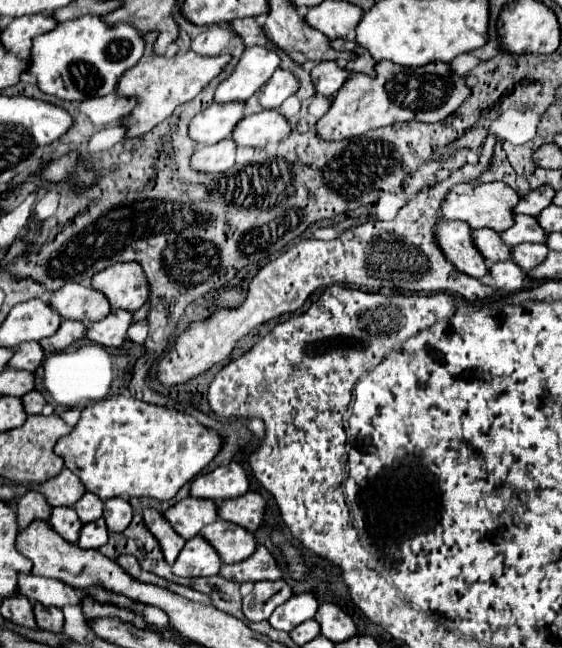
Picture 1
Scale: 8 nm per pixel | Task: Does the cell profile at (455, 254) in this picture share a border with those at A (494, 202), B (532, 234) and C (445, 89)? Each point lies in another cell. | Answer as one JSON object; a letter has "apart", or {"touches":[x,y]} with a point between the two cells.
{"A":{"touches":[460,220]},"B":"apart","C":"apart"}

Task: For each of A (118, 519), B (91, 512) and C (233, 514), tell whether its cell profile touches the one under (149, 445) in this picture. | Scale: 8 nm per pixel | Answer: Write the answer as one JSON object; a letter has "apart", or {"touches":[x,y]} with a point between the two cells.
{"A":{"touches":[117,496]},"B":{"touches":[95,495]},"C":"apart"}

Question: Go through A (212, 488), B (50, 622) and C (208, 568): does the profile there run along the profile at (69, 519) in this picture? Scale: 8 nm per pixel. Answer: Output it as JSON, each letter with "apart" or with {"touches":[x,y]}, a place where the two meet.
{"A":"apart","B":"apart","C":"apart"}

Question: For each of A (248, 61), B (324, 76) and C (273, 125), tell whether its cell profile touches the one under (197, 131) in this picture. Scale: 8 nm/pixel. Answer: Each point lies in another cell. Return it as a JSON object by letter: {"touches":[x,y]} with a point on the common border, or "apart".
{"A":{"touches":[228,102]},"B":"apart","C":{"touches":[235,126]}}

